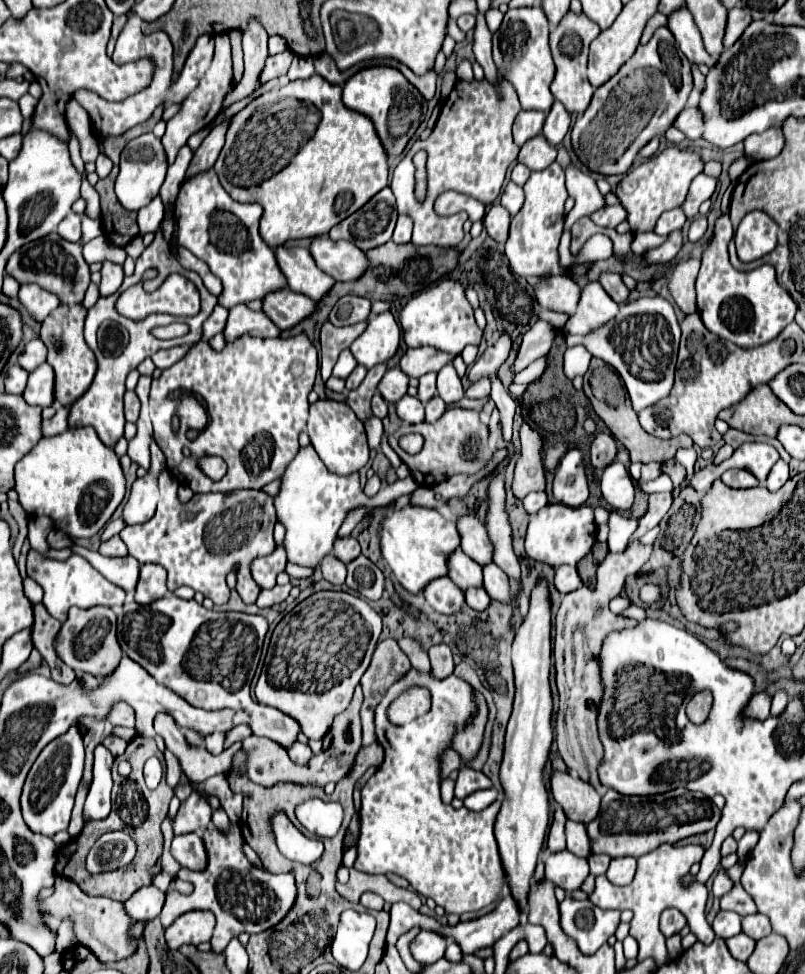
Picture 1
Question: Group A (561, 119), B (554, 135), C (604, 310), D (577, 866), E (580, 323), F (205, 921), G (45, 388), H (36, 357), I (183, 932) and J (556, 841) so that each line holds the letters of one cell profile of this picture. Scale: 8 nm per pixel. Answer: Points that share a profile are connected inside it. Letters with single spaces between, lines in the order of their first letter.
A B
C E
D
F I
G
H
J

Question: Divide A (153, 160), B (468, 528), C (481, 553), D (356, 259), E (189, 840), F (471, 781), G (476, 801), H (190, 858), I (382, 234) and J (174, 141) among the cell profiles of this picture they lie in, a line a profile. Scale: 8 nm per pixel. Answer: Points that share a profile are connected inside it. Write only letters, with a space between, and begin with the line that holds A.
A
B C
D
E H
F
G
I
J

